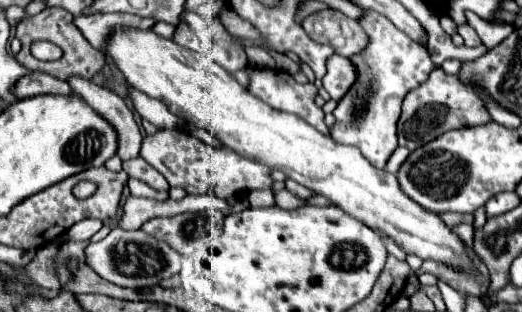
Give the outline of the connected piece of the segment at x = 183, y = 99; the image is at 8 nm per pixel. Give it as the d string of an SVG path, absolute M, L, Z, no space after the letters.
M118 28L118 32L110 36L110 42L106 44L106 52L120 68L120 72L124 74L124 78L132 88L148 94L150 98L164 102L172 114L186 120L188 124L206 128L210 134L216 134L216 138L220 138L220 142L226 148L232 148L234 152L238 152L248 160L266 164L272 170L280 170L286 174L286 178L310 188L320 196L326 196L334 206L348 212L348 216L364 222L368 228L382 232L386 238L394 240L406 254L414 254L422 260L438 260L440 264L454 264L454 268L470 268L470 256L466 256L468 248L462 246L458 234L454 234L454 230L446 226L446 222L440 220L436 212L430 212L420 204L414 204L414 200L408 200L402 188L398 188L398 178L394 174L374 168L362 156L362 152L358 152L358 148L338 144L336 140L332 140L332 136L322 134L314 126L302 122L296 114L278 112L270 108L266 102L250 94L248 88L240 86L232 74L222 70L208 56L182 48L172 40L160 38L152 30L136 30L136 28Z

